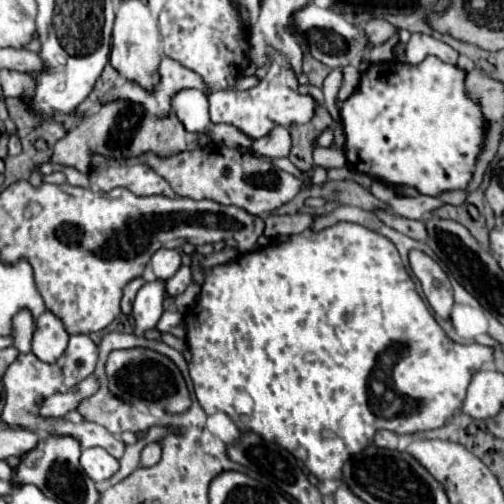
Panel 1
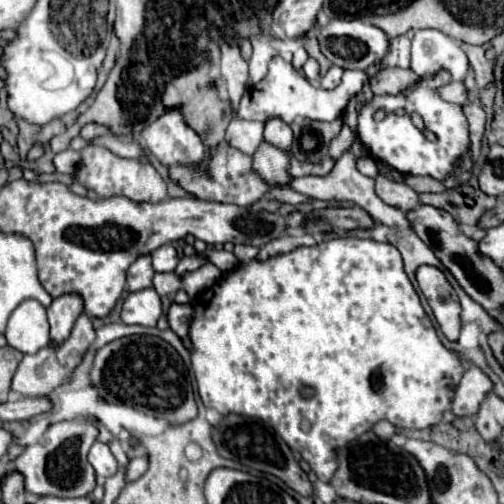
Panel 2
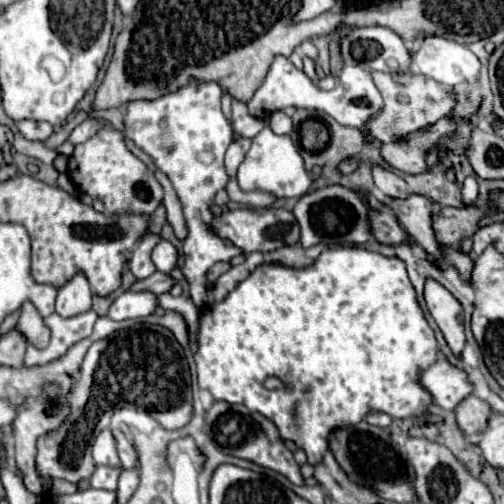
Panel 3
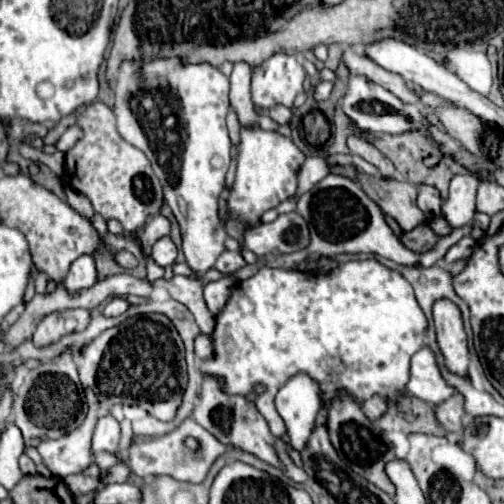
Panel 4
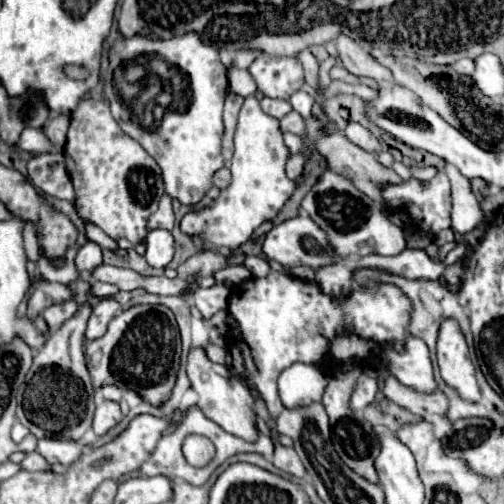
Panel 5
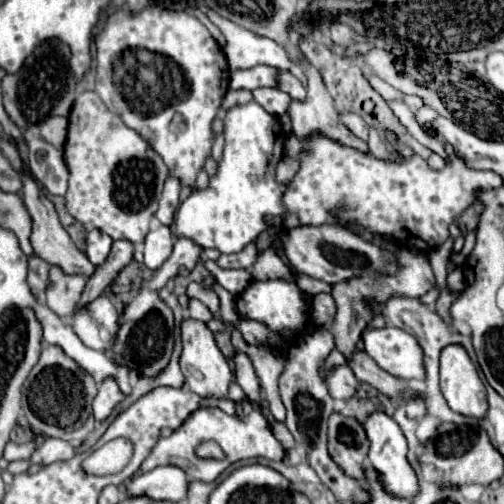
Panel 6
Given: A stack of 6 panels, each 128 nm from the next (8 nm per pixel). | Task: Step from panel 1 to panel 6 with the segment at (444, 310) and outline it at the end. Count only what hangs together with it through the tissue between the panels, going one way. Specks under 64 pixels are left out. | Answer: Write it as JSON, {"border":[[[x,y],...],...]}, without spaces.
{"border":[[[448,344],[448,346],[444,346],[444,350],[440,354],[440,390],[442,390],[448,406],[460,414],[482,418],[488,410],[486,388],[484,388],[482,380],[478,378],[478,372],[462,344]]]}

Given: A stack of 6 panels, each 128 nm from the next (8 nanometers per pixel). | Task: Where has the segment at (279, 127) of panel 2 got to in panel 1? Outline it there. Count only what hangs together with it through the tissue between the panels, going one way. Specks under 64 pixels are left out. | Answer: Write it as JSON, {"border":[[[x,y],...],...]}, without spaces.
{"border":[[[274,128],[268,136],[252,142],[252,150],[254,150],[258,156],[270,158],[270,160],[288,156],[290,146],[292,146],[292,142],[290,142],[288,128]]]}

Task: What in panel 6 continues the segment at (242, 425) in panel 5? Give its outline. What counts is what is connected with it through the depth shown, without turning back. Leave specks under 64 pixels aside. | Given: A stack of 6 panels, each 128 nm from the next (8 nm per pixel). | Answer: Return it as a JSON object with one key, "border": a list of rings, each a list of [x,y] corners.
{"border":[[[184,320],[182,322],[182,356],[180,356],[180,368],[186,376],[186,386],[202,396],[202,398],[226,398],[228,388],[232,384],[232,370],[228,366],[228,360],[218,350],[212,332],[206,328],[204,322],[198,320]]]}

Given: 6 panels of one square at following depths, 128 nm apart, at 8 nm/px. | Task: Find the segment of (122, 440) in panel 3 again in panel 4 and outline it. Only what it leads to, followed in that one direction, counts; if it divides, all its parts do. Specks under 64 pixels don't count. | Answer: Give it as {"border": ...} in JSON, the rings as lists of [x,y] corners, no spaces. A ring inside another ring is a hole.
{"border":[[[188,418],[182,422],[180,428],[176,428],[174,432],[170,432],[162,438],[146,440],[146,442],[134,442],[130,446],[130,470],[140,478],[152,478],[158,474],[166,474],[166,476],[172,476],[172,478],[182,480],[182,482],[198,484],[206,478],[212,462],[226,450],[228,450],[228,446],[220,444],[210,432],[204,432],[204,428],[200,428],[192,418]],[[188,436],[198,440],[198,444],[200,444],[198,450],[190,450],[186,446]]]}

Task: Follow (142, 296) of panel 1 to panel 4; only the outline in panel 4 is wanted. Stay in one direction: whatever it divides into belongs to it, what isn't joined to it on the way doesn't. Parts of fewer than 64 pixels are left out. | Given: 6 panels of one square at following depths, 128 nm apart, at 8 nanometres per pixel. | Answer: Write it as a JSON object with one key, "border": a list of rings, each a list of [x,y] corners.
{"border":[[[114,296],[108,304],[106,304],[106,308],[104,308],[104,316],[106,318],[112,318],[112,316],[122,316],[128,308],[130,308],[132,304],[128,302],[128,300],[124,300],[124,298],[118,298],[118,296]]]}

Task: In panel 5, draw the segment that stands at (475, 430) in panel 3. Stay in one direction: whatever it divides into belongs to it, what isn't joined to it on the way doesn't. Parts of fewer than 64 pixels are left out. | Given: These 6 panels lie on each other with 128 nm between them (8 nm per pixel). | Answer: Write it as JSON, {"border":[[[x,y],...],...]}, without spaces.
{"border":[[[388,374],[388,378],[384,380],[384,394],[398,406],[408,408],[410,412],[422,416],[428,422],[432,422],[432,416],[446,418],[450,406],[448,398],[440,390],[432,394],[420,394],[412,388],[404,388],[392,374]]]}

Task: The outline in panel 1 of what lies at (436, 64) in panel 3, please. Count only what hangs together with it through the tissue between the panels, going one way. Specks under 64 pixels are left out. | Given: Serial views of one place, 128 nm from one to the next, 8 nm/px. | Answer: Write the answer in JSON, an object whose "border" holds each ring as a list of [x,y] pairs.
{"border":[[[412,34],[406,46],[406,62],[420,64],[420,60],[424,60],[430,54],[438,56],[442,62],[448,62],[448,64],[456,64],[458,60],[458,52],[448,44],[426,34]]]}

